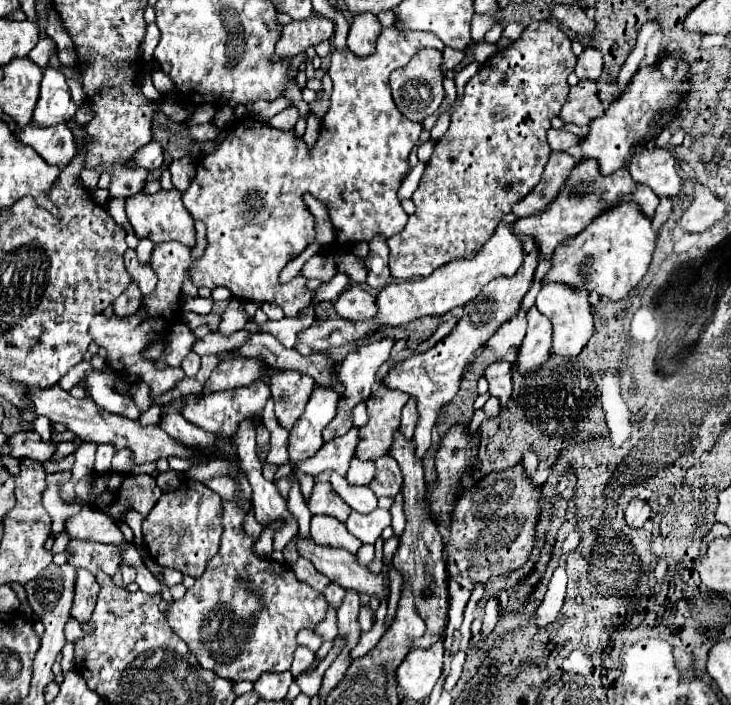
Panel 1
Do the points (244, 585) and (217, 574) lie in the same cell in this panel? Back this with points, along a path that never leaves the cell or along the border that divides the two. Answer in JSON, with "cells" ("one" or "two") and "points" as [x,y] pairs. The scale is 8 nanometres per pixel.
{"cells":"one","points":[[230,583]]}

